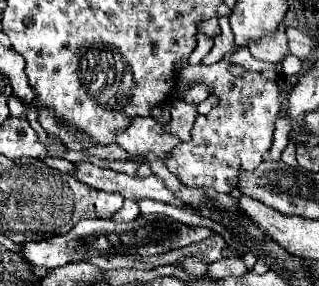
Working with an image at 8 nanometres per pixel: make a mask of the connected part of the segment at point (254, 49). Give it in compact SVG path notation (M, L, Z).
M279 31L279 35L273 35L271 39L259 39L259 43L251 43L249 51L259 61L281 63L285 59L285 55L289 53L287 35L285 35L285 31Z

